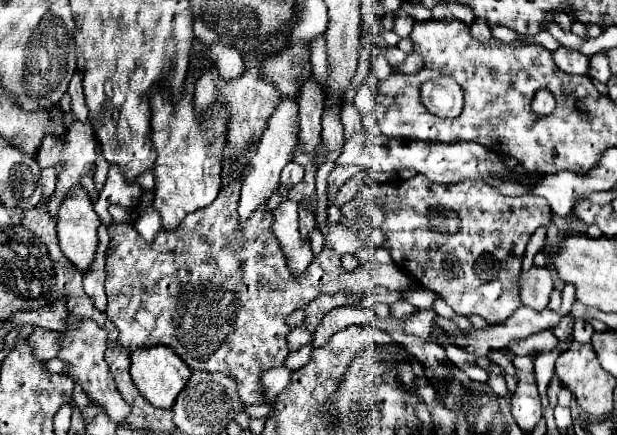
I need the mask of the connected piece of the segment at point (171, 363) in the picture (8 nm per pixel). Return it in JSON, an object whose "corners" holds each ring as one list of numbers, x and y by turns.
{"corners":[[147,347,141,351,135,351,131,355,131,379,137,385,139,393,153,405,159,409,171,409,175,403,175,397,183,391,183,387,187,385,189,377,191,377,191,369,169,349,169,347]]}

